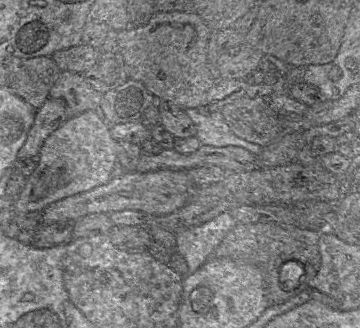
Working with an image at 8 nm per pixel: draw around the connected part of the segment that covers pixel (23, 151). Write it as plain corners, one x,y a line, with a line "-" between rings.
48,98
37,110
34,123
18,151
17,159
38,156
47,137
72,116
74,115
69,113
63,101

